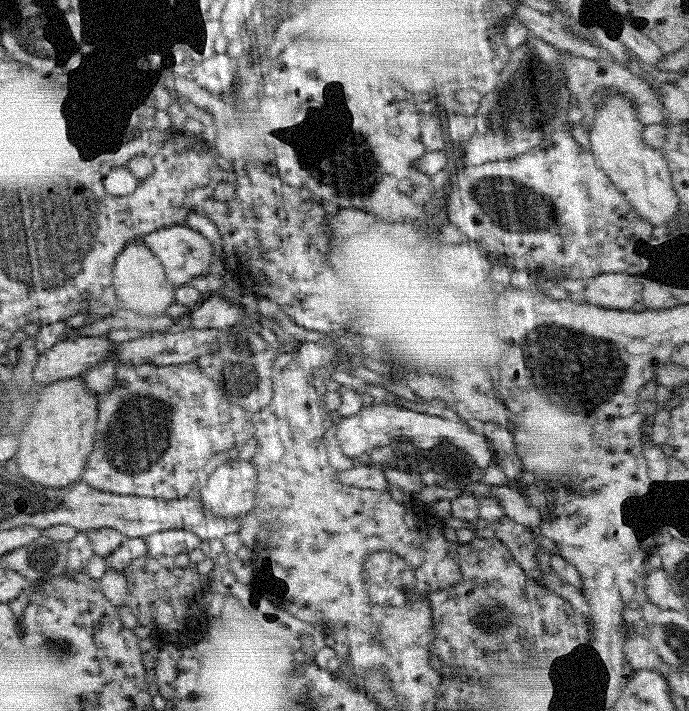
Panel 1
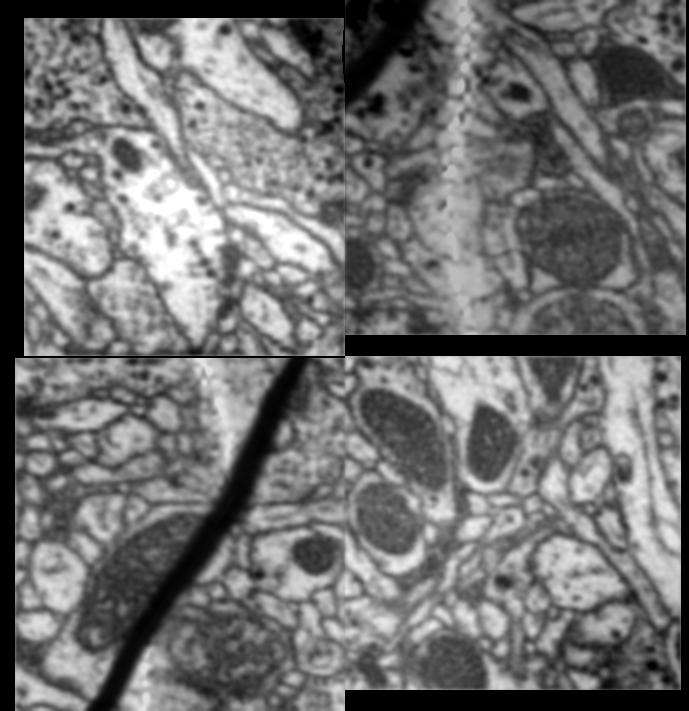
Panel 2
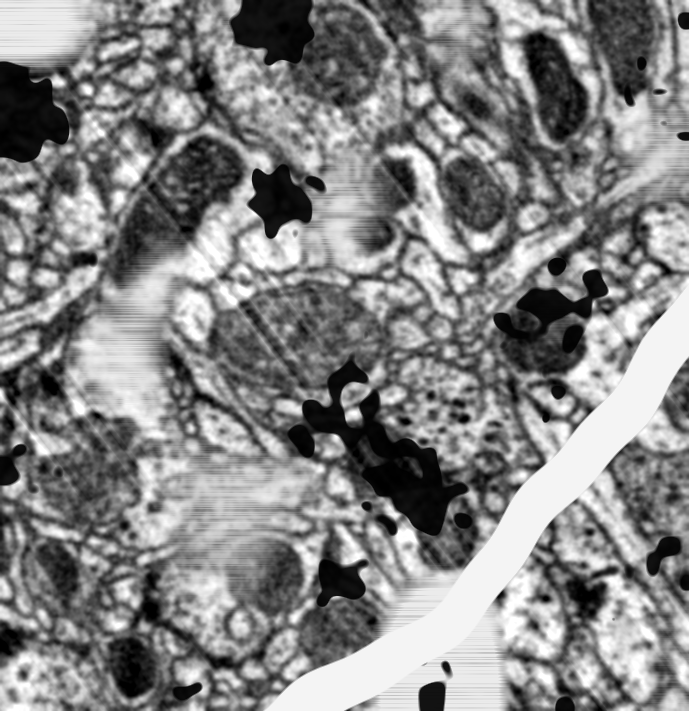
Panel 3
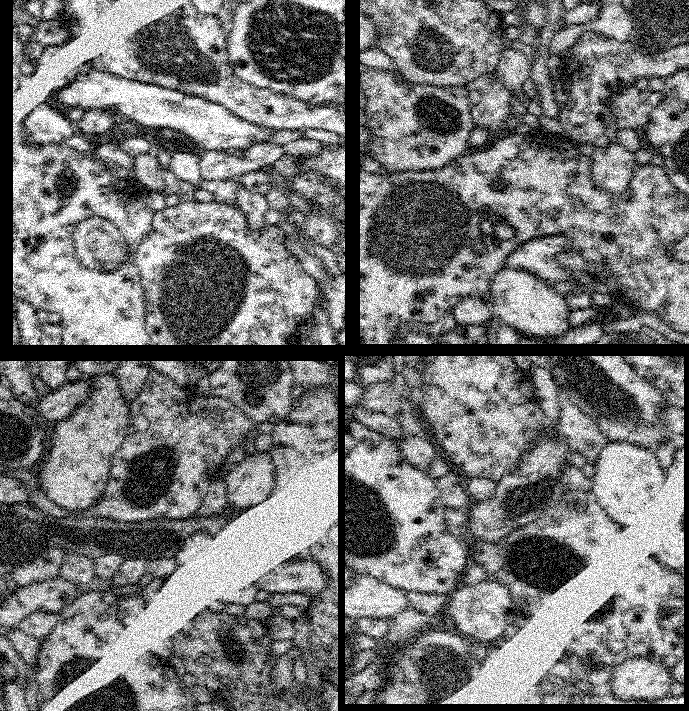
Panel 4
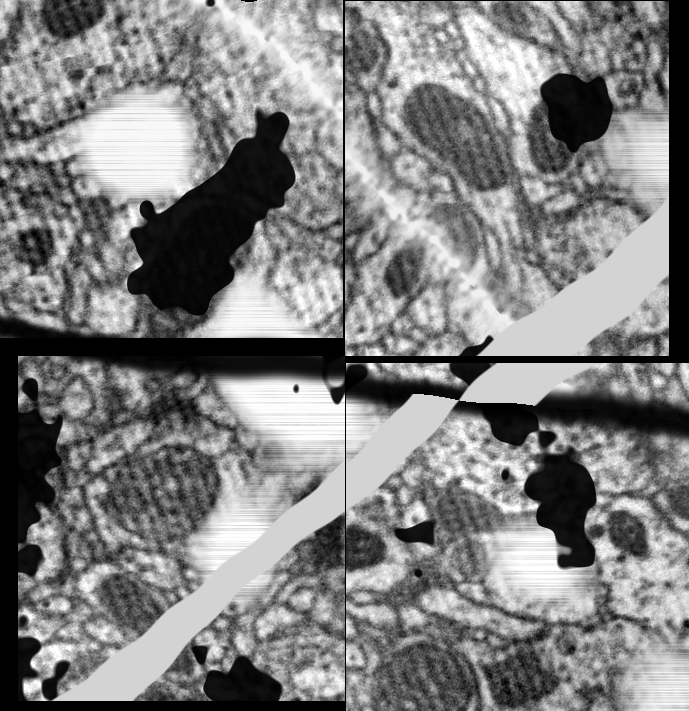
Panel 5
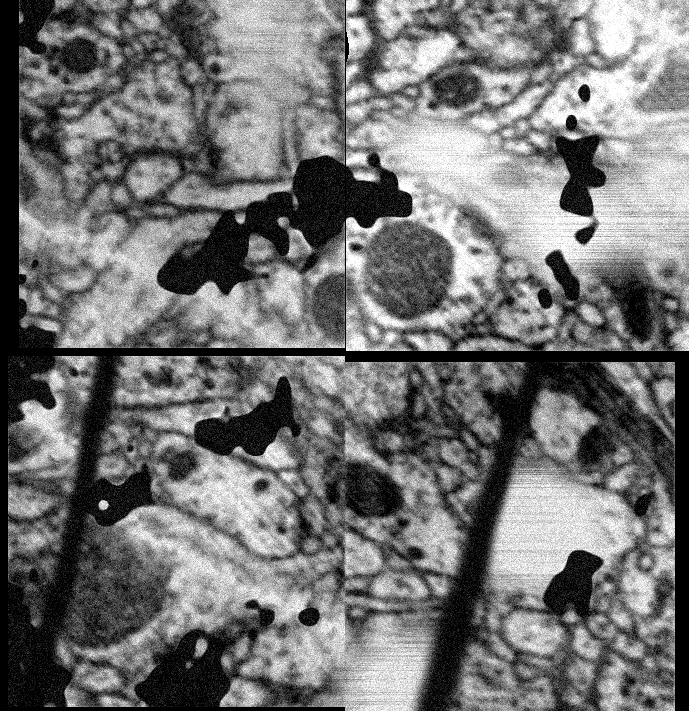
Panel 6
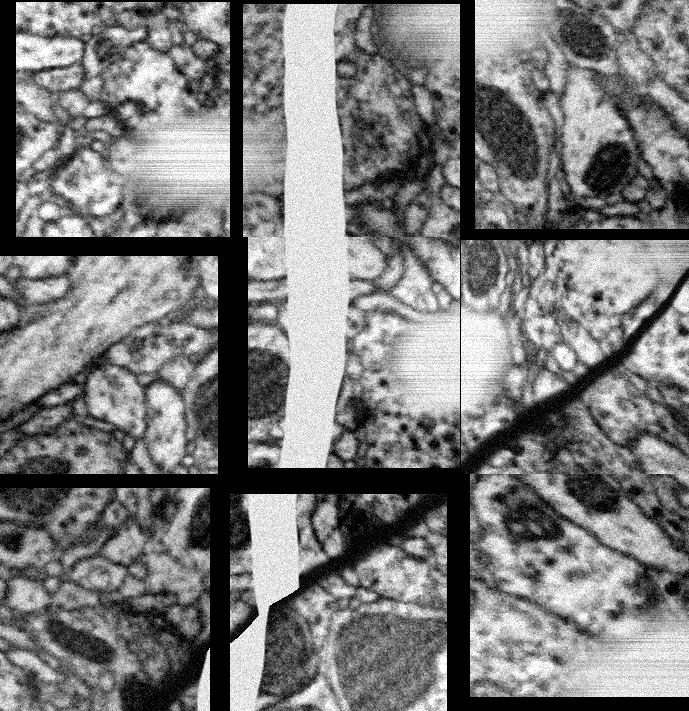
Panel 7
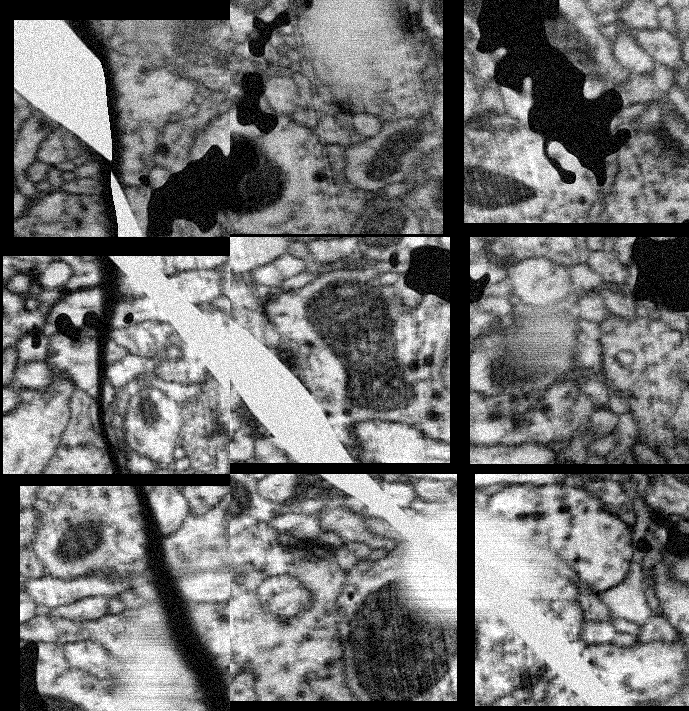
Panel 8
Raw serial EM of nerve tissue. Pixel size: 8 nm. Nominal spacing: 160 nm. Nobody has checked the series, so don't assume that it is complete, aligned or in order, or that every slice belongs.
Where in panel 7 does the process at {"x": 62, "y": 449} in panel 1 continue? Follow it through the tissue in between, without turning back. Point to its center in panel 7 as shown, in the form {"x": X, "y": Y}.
{"x": 142, "y": 266}

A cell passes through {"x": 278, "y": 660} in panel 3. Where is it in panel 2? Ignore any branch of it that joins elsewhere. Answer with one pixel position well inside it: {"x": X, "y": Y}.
{"x": 500, "y": 235}

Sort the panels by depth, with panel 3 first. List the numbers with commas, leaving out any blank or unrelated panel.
3, 2, 5, 7, 6, 8, 4, 1

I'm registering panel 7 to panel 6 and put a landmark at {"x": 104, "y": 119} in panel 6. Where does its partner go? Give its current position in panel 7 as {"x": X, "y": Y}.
{"x": 30, "y": 190}

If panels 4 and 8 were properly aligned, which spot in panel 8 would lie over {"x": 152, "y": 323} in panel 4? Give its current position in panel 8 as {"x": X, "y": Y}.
{"x": 353, "y": 670}

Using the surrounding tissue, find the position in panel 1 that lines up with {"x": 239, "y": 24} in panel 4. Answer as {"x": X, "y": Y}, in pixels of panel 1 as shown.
{"x": 518, "y": 351}

